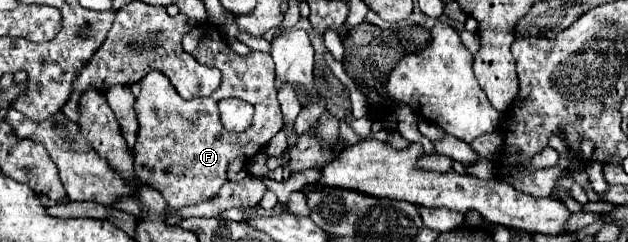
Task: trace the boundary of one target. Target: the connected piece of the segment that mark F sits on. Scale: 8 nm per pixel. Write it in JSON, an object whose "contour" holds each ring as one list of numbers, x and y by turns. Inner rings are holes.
{"contour":[[207,23,195,25,195,29,187,31,187,35,183,35,183,49,187,53,191,53,201,64,221,69,223,79,221,79,221,85,217,87,217,91,209,97,203,97,203,99,185,101,175,91,175,87,171,87,167,75,163,75,161,71,151,71,141,79,141,95,135,101,135,111,137,111,137,121,139,121,137,143,133,147,135,173,145,185,157,189,163,195,163,199,167,201,167,207,173,211,215,199,219,195,219,189,227,181,229,165,235,159,241,159,241,163,253,161,255,155,283,129,283,113,281,113,281,107,277,101,277,91,275,91,275,63,271,63,271,55,253,51,245,57,239,57,229,47,225,33,219,27,207,25],[225,97,243,99,255,107,257,121,251,125,251,129,247,129,241,135,227,133,227,137,225,137,223,125,219,121,219,109,217,109,217,103]]}

